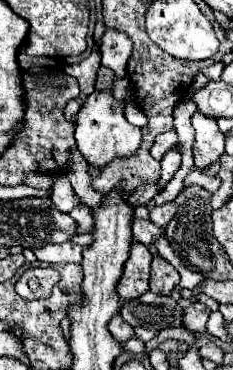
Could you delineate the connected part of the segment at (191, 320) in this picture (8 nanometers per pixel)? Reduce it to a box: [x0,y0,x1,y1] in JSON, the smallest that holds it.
[184,302,210,334]

